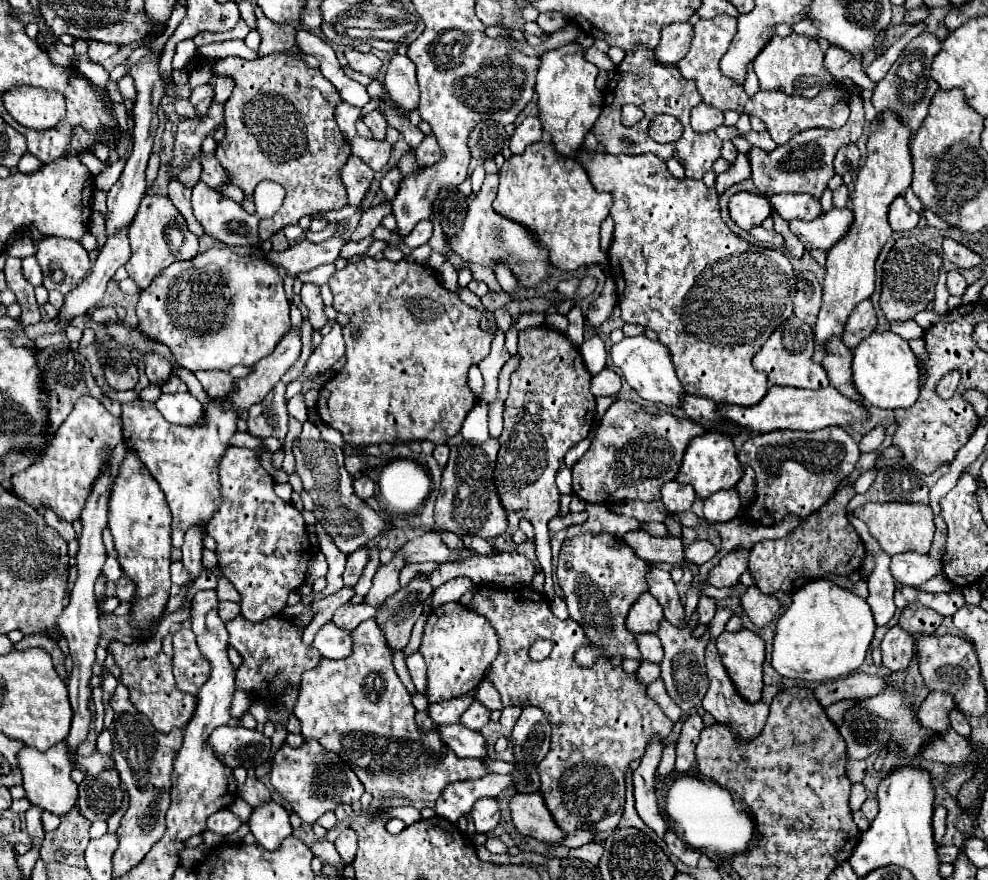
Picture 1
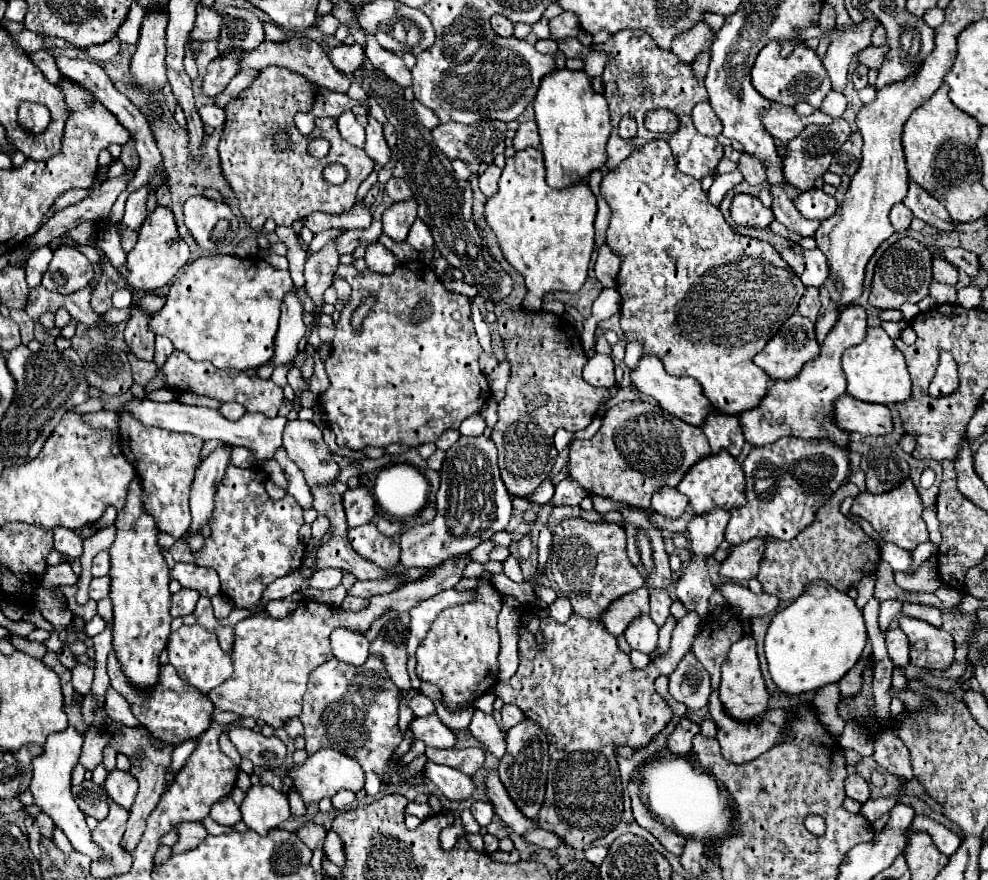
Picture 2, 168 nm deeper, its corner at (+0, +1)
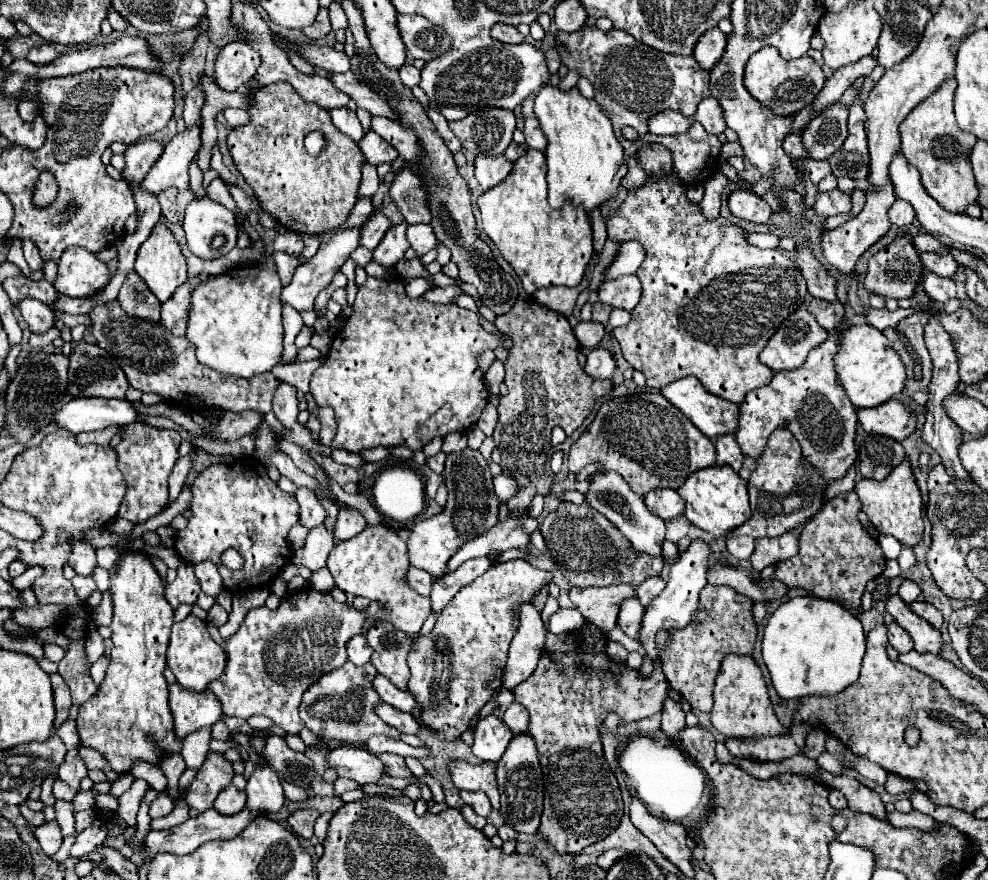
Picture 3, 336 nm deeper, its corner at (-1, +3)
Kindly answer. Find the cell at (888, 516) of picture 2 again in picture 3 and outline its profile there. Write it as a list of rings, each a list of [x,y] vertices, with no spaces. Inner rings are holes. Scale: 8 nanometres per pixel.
[[[907,456],[897,468],[893,468],[893,472],[885,480],[881,480],[881,482],[869,480],[869,478],[859,480],[855,484],[855,492],[863,502],[863,512],[867,514],[869,522],[881,534],[891,534],[903,546],[919,544],[919,540],[923,538],[923,518],[921,518],[923,498],[921,498],[921,492],[915,482],[915,476],[913,476],[913,470],[911,470]]]

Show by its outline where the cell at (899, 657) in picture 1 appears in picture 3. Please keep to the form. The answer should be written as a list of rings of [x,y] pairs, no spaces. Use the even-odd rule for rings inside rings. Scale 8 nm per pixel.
[[[889,624],[887,626],[887,636],[889,636],[889,644],[899,652],[899,654],[905,654],[905,652],[909,652],[909,650],[913,650],[913,640],[911,640],[911,636],[899,626],[899,624]]]

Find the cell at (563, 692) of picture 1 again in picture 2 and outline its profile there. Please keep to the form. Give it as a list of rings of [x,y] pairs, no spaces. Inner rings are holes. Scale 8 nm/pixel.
[[[572,614],[566,624],[556,622],[554,618],[542,618],[540,630],[546,642],[544,652],[536,648],[536,636],[526,628],[518,626],[518,652],[520,652],[520,666],[518,672],[504,682],[498,682],[496,696],[504,704],[516,704],[528,718],[538,722],[548,740],[550,740],[550,766],[548,766],[548,786],[544,806],[538,812],[538,826],[558,834],[568,846],[572,848],[588,848],[594,840],[606,836],[622,818],[622,782],[620,770],[616,762],[616,748],[630,746],[630,748],[644,748],[652,742],[656,734],[660,734],[666,724],[672,720],[672,710],[654,690],[654,680],[660,674],[670,674],[684,654],[692,646],[692,638],[700,632],[702,618],[698,614],[686,614],[678,620],[672,632],[670,650],[650,660],[650,664],[642,670],[632,668],[628,654],[620,652],[616,644],[616,636],[612,636],[600,622],[592,622],[578,614]]]

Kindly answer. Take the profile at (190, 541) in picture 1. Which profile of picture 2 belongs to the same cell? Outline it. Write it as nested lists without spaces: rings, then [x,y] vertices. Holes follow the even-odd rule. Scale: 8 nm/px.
[[[216,448],[198,468],[196,478],[192,482],[192,494],[190,494],[190,510],[192,510],[192,524],[188,532],[182,536],[184,542],[188,542],[190,536],[196,536],[200,532],[200,526],[208,524],[208,518],[214,510],[214,494],[220,478],[224,478],[226,466],[230,462],[230,450],[228,448]]]

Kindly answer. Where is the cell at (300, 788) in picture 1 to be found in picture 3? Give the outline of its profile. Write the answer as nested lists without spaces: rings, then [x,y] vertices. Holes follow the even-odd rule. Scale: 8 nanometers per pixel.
[[[357,748],[331,750],[327,766],[333,766],[339,776],[353,778],[357,784],[379,782],[385,774],[385,766],[379,758]]]

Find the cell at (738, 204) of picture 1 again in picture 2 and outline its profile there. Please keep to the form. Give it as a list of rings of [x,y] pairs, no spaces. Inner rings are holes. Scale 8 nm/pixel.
[[[736,194],[730,206],[730,214],[736,224],[750,228],[766,228],[774,220],[772,210],[750,194]]]

